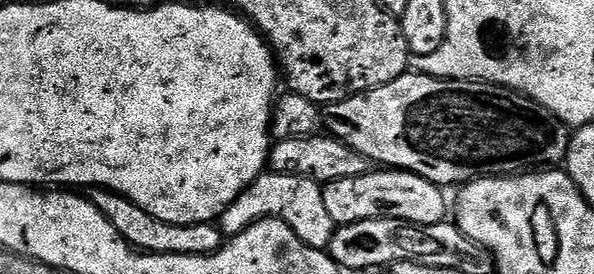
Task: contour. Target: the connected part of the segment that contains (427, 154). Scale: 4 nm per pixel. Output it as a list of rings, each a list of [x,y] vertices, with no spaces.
[[[414,70],[404,72],[393,82],[380,88],[371,88],[368,92],[358,92],[355,96],[338,100],[336,104],[326,105],[323,112],[323,124],[330,135],[345,142],[353,150],[357,150],[357,154],[361,154],[366,160],[379,166],[386,166],[391,170],[412,172],[440,186],[448,186],[447,184],[462,186],[469,180],[478,180],[480,176],[517,176],[521,172],[547,170],[552,166],[562,165],[566,161],[573,135],[572,129],[561,123],[548,108],[541,106],[536,100],[524,96],[521,92],[513,91],[512,88],[503,88],[500,84],[486,84],[483,80],[442,80],[432,76],[423,76]]]

